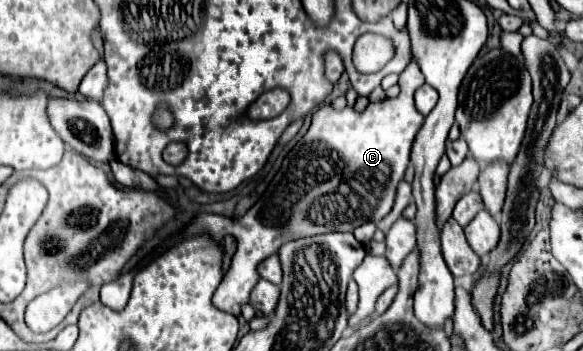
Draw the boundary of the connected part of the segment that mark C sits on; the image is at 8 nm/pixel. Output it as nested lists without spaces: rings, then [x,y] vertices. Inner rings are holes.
[[[411,56],[411,62],[399,76],[399,86],[401,92],[397,98],[385,98],[381,102],[369,104],[363,114],[357,114],[353,108],[343,108],[343,110],[333,110],[329,104],[321,106],[311,120],[311,126],[307,134],[291,148],[291,152],[285,156],[279,172],[271,180],[269,188],[265,194],[247,210],[247,214],[239,220],[229,220],[219,214],[201,214],[197,220],[191,222],[189,230],[203,232],[225,232],[233,234],[237,238],[237,252],[231,258],[231,266],[227,274],[223,276],[223,284],[213,294],[213,304],[215,308],[229,312],[237,316],[241,312],[241,304],[249,302],[249,292],[257,284],[259,274],[257,274],[257,264],[269,258],[271,254],[277,254],[277,250],[289,242],[289,240],[299,240],[315,234],[325,234],[325,232],[353,232],[357,226],[365,222],[379,222],[385,218],[395,200],[397,184],[403,180],[403,174],[409,166],[409,152],[415,140],[415,134],[419,126],[423,124],[423,114],[417,112],[413,94],[415,90],[423,84],[423,74],[419,72],[419,66],[415,64],[415,58]],[[311,210],[317,210],[317,216],[311,216]]]

